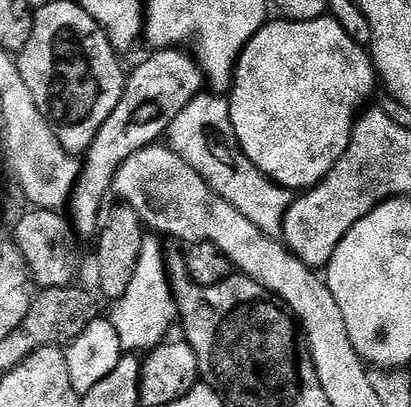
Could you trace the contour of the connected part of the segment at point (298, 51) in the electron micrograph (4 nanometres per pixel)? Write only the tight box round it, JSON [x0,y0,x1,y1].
[227,17,379,193]

